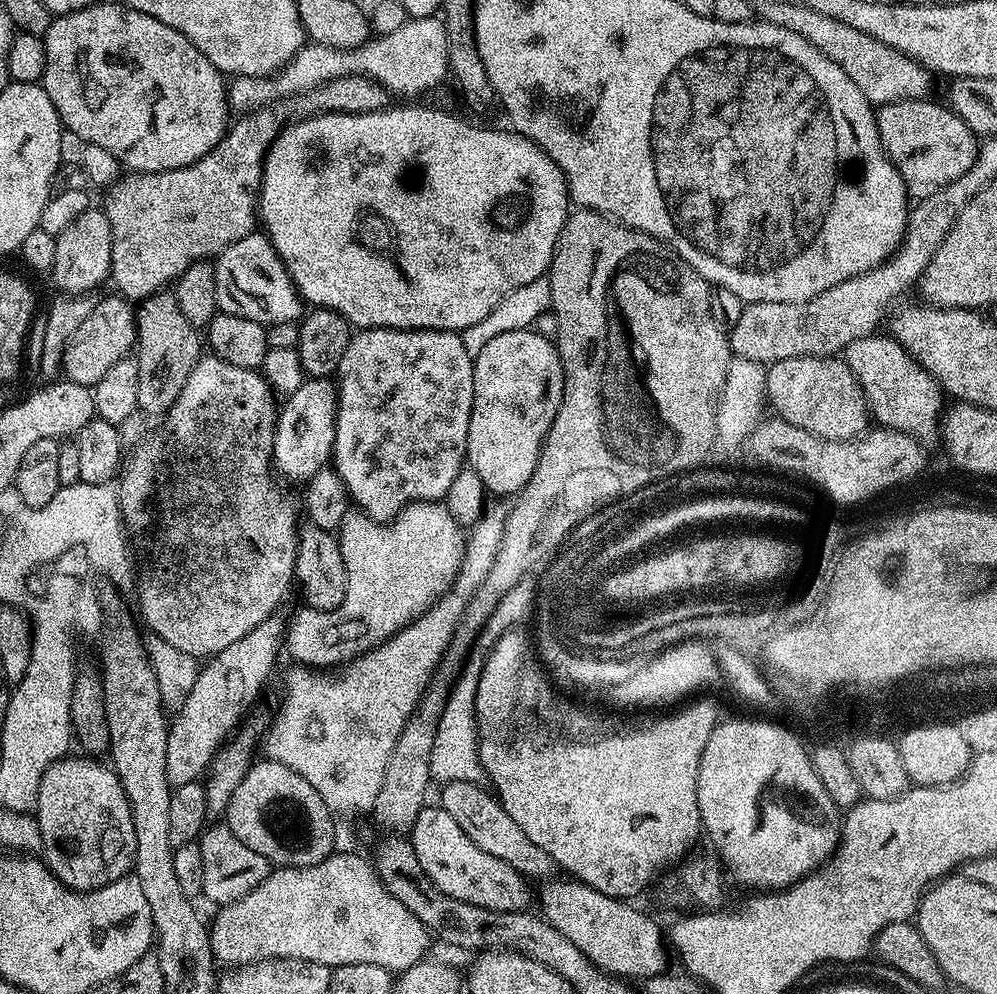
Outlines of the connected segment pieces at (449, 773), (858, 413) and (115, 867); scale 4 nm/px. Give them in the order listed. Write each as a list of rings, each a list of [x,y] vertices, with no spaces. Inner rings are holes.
[[[469,659],[459,673],[460,678],[449,689],[443,713],[436,724],[434,746],[431,750],[430,768],[433,779],[440,784],[450,781],[468,781],[480,787],[489,785],[489,778],[480,762],[479,732],[477,730],[476,704],[481,661]]]
[[[839,355],[786,358],[767,365],[766,371],[766,400],[779,419],[823,440],[854,440],[869,427],[870,413],[862,386]]]
[[[69,754],[48,767],[38,786],[34,815],[44,843],[42,859],[74,892],[93,892],[120,880],[133,871],[136,862],[130,802],[115,772],[100,763],[104,762]]]

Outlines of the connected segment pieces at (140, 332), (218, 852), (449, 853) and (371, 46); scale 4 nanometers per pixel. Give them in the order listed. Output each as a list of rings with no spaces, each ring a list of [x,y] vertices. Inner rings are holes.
[[[161,290],[153,296],[139,301],[136,308],[136,347],[134,355],[138,362],[138,409],[145,417],[163,417],[174,406],[178,394],[182,394],[182,386],[186,386],[186,378],[202,355],[202,336],[190,322],[186,322],[186,314],[178,310],[178,302],[171,291]]]
[[[209,823],[200,833],[198,843],[202,850],[203,899],[215,906],[233,904],[246,898],[246,894],[250,894],[250,890],[254,890],[254,886],[261,884],[269,874],[268,860],[262,858],[258,850],[250,850],[250,846],[246,846],[246,842],[242,842],[242,838],[238,838],[227,823]]]
[[[426,806],[422,809],[412,827],[410,841],[422,870],[437,891],[490,911],[523,912],[529,907],[529,881],[514,870],[514,866],[502,862],[502,858],[478,850],[478,846],[462,834],[462,826],[458,826],[444,808]]]
[[[436,16],[409,18],[394,34],[373,35],[357,48],[331,48],[311,42],[305,43],[294,58],[274,76],[237,76],[227,85],[228,107],[233,113],[247,114],[257,108],[269,107],[277,101],[302,95],[306,90],[322,87],[326,82],[343,76],[368,76],[390,94],[416,96],[448,76],[446,26]]]

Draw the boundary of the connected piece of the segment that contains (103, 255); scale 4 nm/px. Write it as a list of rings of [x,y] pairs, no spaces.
[[[89,206],[85,212],[78,214],[66,230],[56,237],[54,246],[54,266],[50,279],[60,287],[64,294],[88,294],[109,279],[112,271],[112,227],[106,218],[103,207]]]

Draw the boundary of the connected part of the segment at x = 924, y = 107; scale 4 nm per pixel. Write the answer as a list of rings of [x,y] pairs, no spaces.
[[[932,98],[890,102],[879,105],[876,112],[884,153],[898,170],[913,201],[926,198],[956,178],[962,178],[962,174],[966,174],[976,161],[978,137],[951,108],[940,104],[935,104]]]

